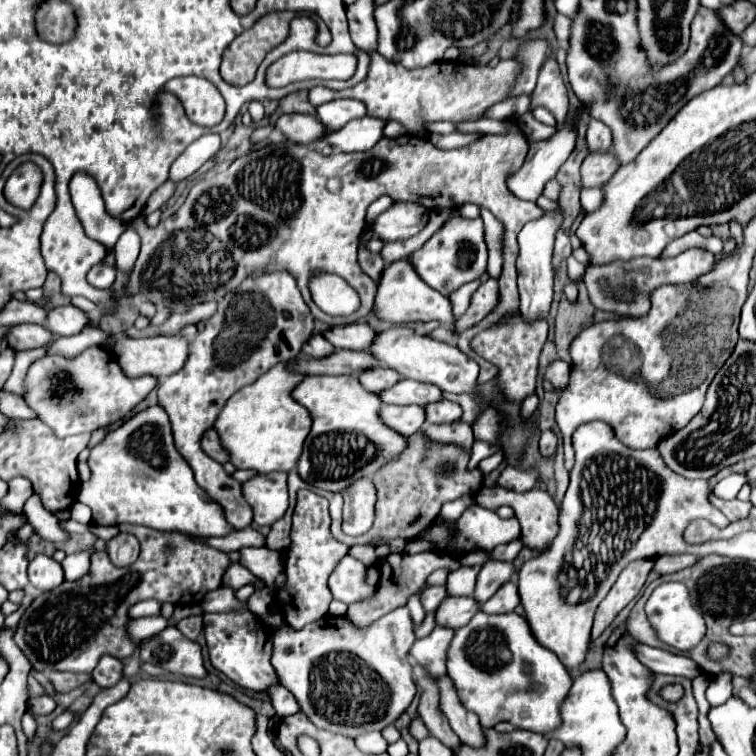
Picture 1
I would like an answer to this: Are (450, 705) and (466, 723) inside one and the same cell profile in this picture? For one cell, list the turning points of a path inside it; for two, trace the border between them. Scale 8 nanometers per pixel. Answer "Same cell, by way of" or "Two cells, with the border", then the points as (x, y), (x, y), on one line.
Same cell, by way of (461, 715)

